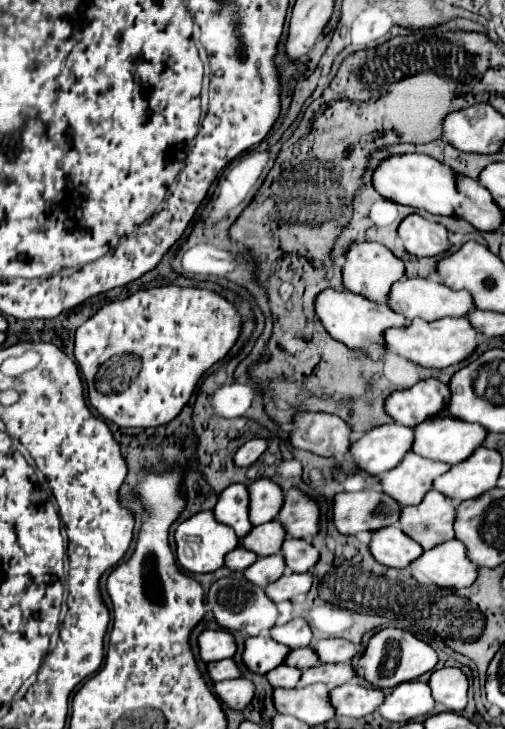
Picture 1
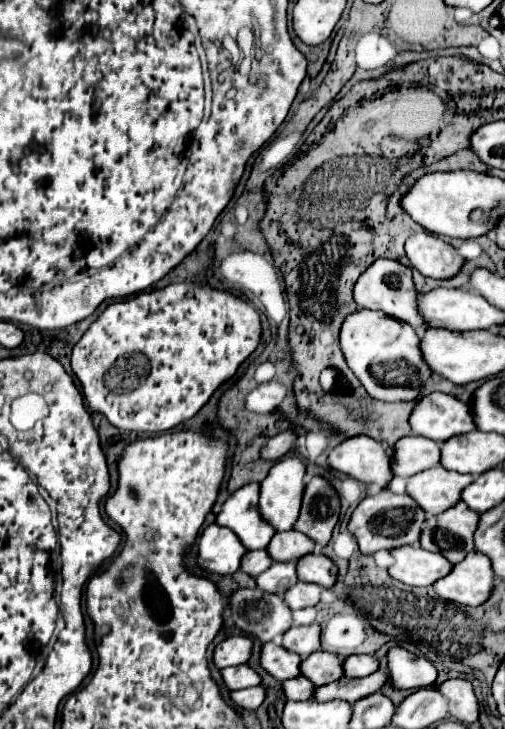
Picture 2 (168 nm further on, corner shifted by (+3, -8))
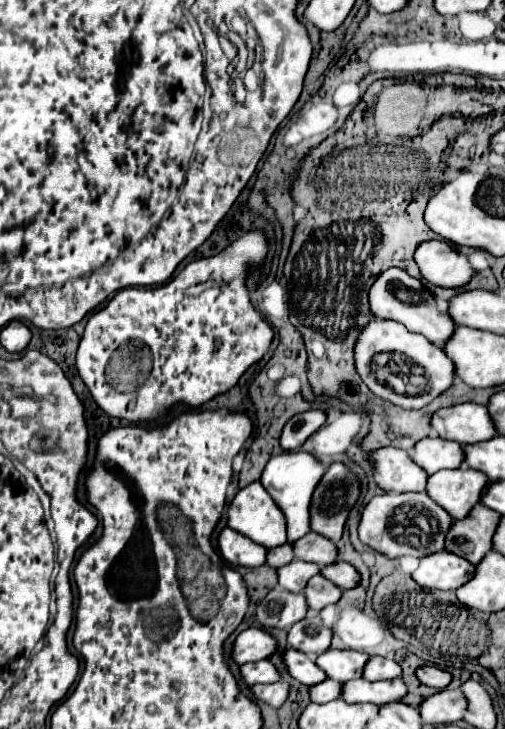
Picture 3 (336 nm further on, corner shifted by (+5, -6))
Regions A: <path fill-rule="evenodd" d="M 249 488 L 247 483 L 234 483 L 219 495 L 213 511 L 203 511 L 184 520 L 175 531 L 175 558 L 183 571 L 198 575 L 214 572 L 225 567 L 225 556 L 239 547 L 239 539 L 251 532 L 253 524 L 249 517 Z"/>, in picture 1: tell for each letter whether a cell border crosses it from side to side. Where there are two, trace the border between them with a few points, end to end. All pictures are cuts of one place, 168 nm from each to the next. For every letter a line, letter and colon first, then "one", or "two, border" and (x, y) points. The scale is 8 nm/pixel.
A: two, border (213, 511), (213, 515), (222, 523), (229, 525), (239, 538)

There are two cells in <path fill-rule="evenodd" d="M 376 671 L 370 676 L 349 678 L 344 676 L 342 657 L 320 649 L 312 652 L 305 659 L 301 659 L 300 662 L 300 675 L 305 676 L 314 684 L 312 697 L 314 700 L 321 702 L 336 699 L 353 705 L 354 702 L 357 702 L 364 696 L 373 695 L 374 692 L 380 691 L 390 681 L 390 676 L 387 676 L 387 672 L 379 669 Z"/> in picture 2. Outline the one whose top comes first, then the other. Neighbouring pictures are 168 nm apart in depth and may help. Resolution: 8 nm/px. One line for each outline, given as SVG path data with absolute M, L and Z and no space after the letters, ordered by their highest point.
M319 649L301 659L300 675L309 679L314 687L335 682L344 675L342 657Z
M376 670L373 675L365 677L347 677L341 675L335 682L314 687L312 697L321 702L329 700L343 700L352 704L364 696L373 695L374 692L389 683L390 676L383 670Z

